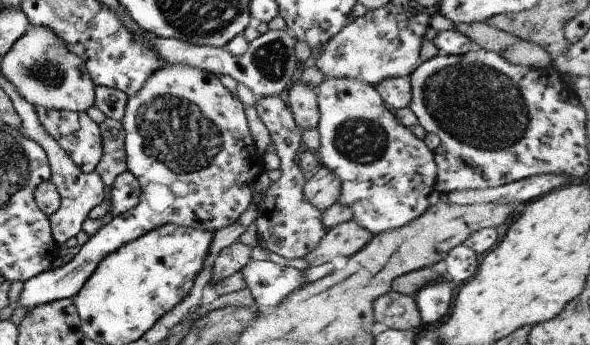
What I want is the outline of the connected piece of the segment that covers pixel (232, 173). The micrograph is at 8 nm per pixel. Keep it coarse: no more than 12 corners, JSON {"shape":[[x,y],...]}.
{"shape":[[166,64],[127,98],[140,203],[18,306],[73,298],[105,255],[169,223],[238,221],[266,171],[245,104]]}

